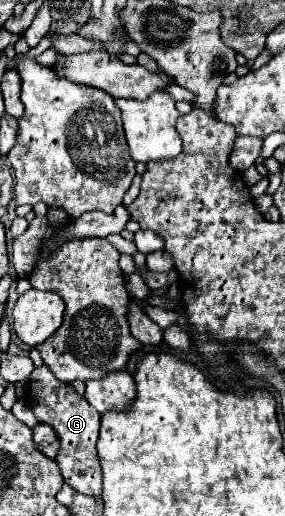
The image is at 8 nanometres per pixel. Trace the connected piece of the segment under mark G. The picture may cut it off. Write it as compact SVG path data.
M42 365L36 367L28 379L28 393L26 403L34 411L38 423L46 423L54 429L60 449L56 455L56 463L60 467L60 473L64 481L78 493L100 497L102 495L102 471L96 455L96 441L100 433L100 419L102 415L88 405L88 401L74 391L72 385L66 385L58 381L52 371Z

